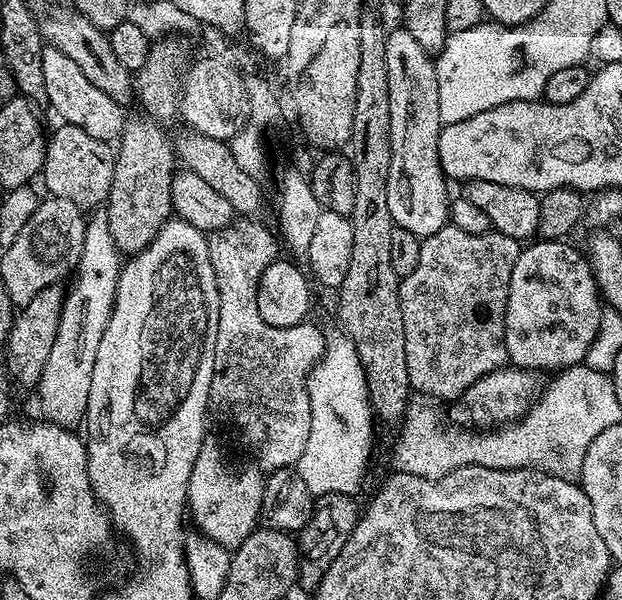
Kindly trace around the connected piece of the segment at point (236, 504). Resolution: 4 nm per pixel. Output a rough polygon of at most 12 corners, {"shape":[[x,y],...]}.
{"shape":[[205,438],[187,510],[235,549],[261,522],[266,475]]}

